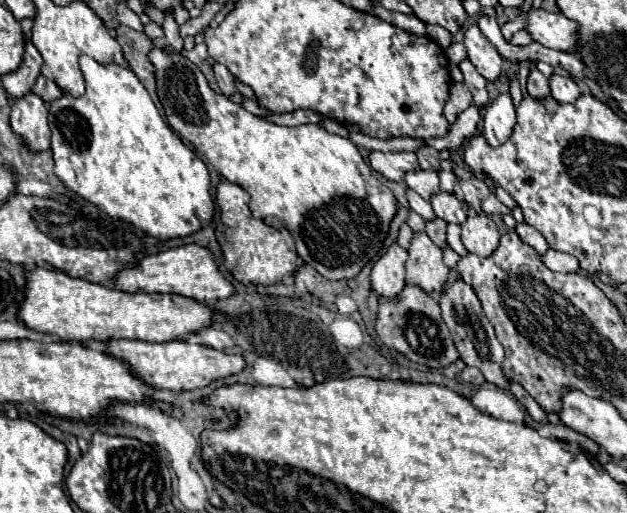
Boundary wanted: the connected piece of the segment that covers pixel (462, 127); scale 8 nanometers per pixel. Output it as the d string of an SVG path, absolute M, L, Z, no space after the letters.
M469 106L459 118L457 122L451 126L451 130L447 132L447 136L443 138L425 139L425 144L433 146L435 150L455 150L459 148L469 136L479 132L479 122L481 122L481 112L477 106Z

